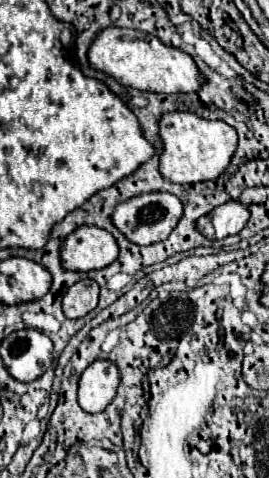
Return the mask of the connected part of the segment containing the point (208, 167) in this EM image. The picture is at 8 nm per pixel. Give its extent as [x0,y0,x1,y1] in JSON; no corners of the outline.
[160,112,238,184]

